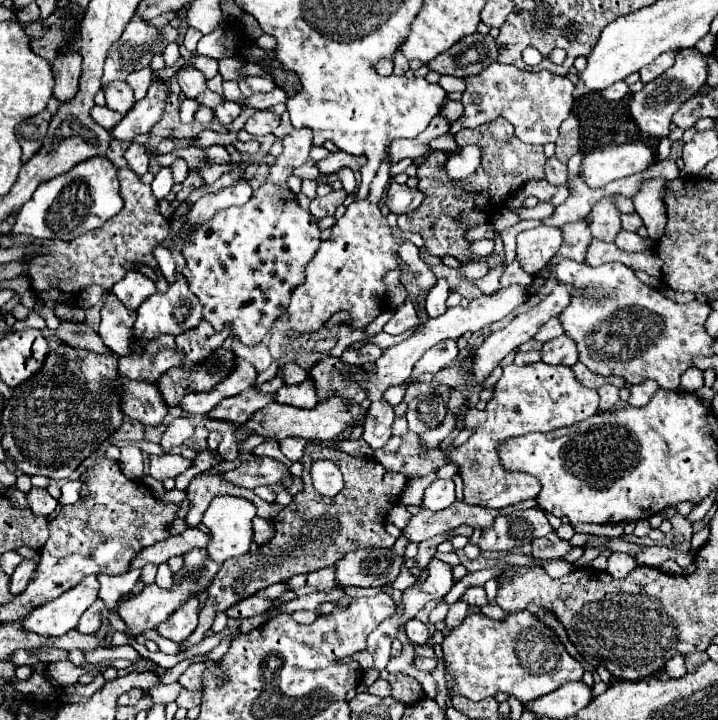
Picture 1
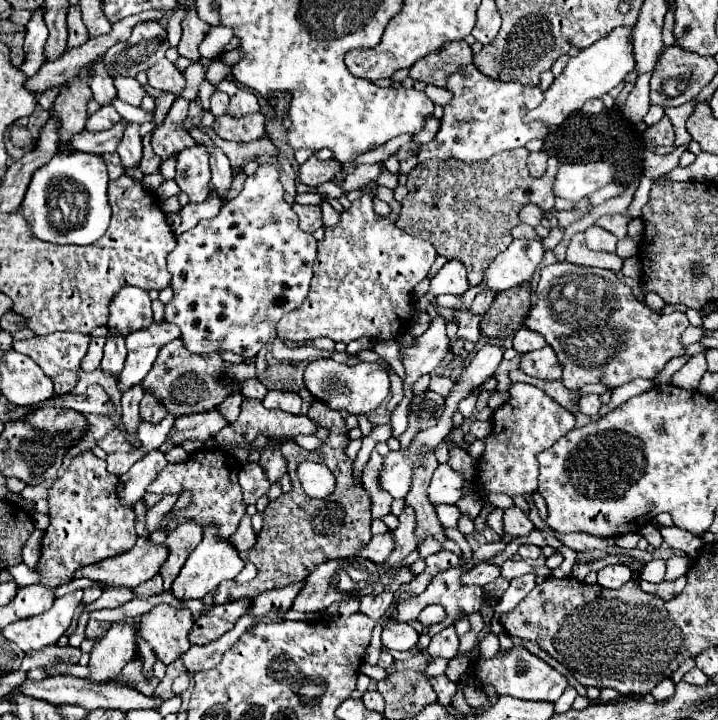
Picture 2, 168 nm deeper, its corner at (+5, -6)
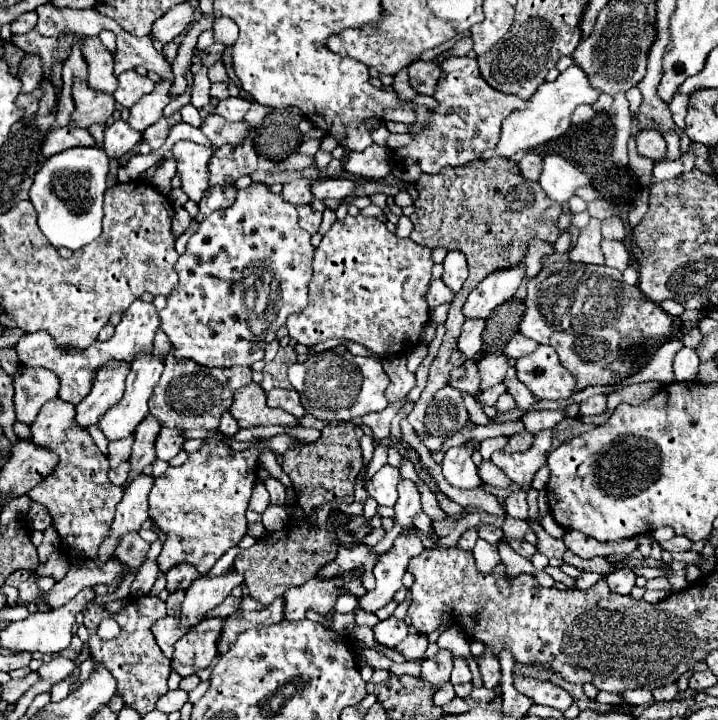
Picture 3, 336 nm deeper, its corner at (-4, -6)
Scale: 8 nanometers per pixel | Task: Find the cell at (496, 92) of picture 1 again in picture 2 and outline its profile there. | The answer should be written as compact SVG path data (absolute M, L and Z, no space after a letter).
M470 64L464 66L460 72L452 74L446 88L454 92L454 98L444 108L440 132L436 134L436 138L420 148L420 164L426 160L446 158L458 158L462 162L486 160L498 152L526 146L530 140L544 140L550 134L550 128L546 128L546 124L538 124L538 120L526 124L524 120L526 112L542 102L544 90L540 86L526 88L518 82L494 80L484 76L474 64Z

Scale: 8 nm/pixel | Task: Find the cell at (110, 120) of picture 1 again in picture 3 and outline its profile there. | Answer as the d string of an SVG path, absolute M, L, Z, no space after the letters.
M117 120L111 126L105 128L105 142L103 150L107 152L109 160L119 160L127 152L133 150L133 146L141 140L141 134L135 132L127 122Z

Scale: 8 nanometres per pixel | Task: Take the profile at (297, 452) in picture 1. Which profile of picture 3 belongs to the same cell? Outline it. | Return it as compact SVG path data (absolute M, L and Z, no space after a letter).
M267 478L265 480L265 488L267 488L267 492L269 492L269 504L271 506L275 506L275 504L285 504L285 488L283 488L283 484L279 482L279 480L275 480L275 478Z

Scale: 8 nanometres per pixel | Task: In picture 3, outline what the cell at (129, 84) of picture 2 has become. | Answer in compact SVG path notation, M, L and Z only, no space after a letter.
M135 70L123 72L117 80L119 80L119 86L113 92L113 98L123 108L131 108L131 104L135 104L141 96L145 96L147 92L151 92L153 86L155 86L155 82L151 82L147 76L137 74Z

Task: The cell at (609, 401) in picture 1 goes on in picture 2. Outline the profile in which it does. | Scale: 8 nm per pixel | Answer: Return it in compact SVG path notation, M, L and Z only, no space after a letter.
M584 394L580 398L580 412L582 414L588 414L588 416L596 416L600 412L600 396L598 394Z

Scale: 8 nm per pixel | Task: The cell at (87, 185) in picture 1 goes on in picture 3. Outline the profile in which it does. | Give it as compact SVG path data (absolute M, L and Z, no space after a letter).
M77 146L77 148L69 148L65 152L59 152L51 158L47 158L39 170L35 172L35 180L33 186L29 190L29 198L39 214L39 228L41 232L47 236L47 240L59 248L65 246L69 250L77 250L93 240L99 238L101 234L101 220L103 220L103 192L107 188L105 180L107 180L107 172L109 172L109 158L101 148L95 146Z

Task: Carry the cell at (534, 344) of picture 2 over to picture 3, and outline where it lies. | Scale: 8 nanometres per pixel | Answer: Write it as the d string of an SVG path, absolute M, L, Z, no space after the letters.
M513 334L513 338L507 342L507 346L503 348L503 354L507 358L521 358L529 352L533 352L539 344L527 336L521 336L521 334Z

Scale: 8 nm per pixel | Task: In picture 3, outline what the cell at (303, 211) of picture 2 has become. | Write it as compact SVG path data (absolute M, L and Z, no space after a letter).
M299 206L297 212L299 212L299 224L301 224L301 228L307 230L309 234L315 234L317 228L319 228L319 224L321 224L321 216L323 214L317 212L317 210L313 210L311 206Z

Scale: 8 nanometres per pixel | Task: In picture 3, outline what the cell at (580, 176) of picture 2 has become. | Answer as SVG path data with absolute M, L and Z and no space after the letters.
M557 154L543 156L541 176L537 182L545 190L545 194L555 202L567 202L581 186L593 186L591 176L583 174L579 168L575 168Z

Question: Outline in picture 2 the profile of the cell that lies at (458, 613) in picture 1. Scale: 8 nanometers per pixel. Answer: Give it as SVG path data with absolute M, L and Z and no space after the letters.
M446 626L442 632L438 632L436 636L432 636L432 642L428 646L428 652L432 658L442 656L442 658L454 658L458 652L460 640L456 634L454 626Z

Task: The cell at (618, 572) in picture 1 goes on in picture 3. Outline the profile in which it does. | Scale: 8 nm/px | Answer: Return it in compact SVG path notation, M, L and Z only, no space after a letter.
M621 568L621 570L613 572L613 574L609 574L607 582L609 582L611 592L615 592L615 594L631 594L631 590L635 586L635 578L637 576L633 574L633 570Z

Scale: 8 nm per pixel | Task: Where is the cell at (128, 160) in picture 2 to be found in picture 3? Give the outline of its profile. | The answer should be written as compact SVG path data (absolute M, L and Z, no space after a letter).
M159 80L151 94L143 96L131 106L129 124L133 130L143 132L147 126L155 124L163 116L163 108L171 102L171 80Z

